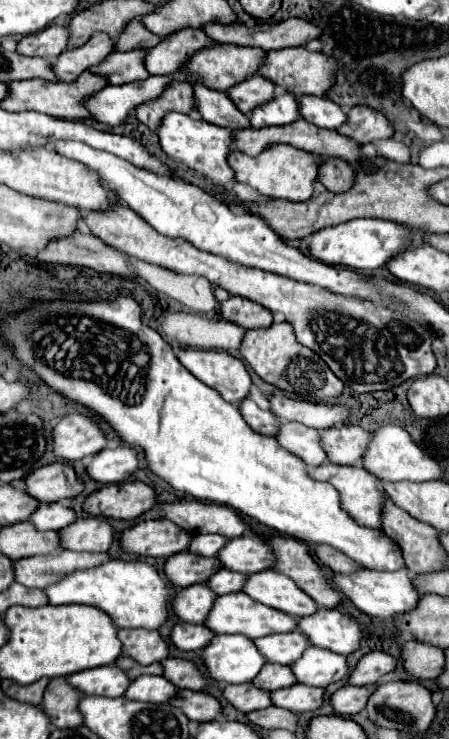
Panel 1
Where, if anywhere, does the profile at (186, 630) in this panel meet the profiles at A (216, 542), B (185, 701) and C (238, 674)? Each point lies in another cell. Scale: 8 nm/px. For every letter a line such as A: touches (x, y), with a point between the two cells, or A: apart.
A: apart
B: apart
C: touches (210, 642)

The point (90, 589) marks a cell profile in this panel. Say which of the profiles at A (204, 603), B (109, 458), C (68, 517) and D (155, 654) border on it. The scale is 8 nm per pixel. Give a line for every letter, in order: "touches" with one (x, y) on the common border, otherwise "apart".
A: touches (171, 601)
B: apart
C: apart
D: touches (138, 627)

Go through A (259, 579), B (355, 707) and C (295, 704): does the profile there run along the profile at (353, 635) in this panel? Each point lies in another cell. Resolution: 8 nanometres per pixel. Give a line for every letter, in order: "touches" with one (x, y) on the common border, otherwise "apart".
A: touches (308, 615)
B: apart
C: apart

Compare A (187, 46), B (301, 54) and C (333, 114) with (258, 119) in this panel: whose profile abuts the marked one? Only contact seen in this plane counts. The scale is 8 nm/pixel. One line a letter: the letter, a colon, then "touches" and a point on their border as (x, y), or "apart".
A: apart
B: touches (287, 92)
C: touches (297, 109)

